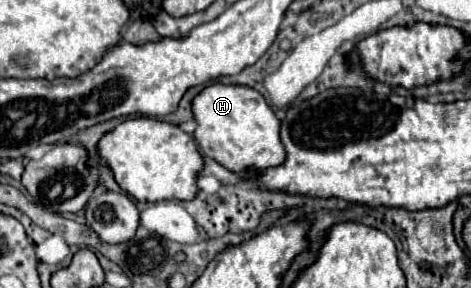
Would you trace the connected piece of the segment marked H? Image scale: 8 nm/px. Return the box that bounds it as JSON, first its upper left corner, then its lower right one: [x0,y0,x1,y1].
[191,83,285,173]

